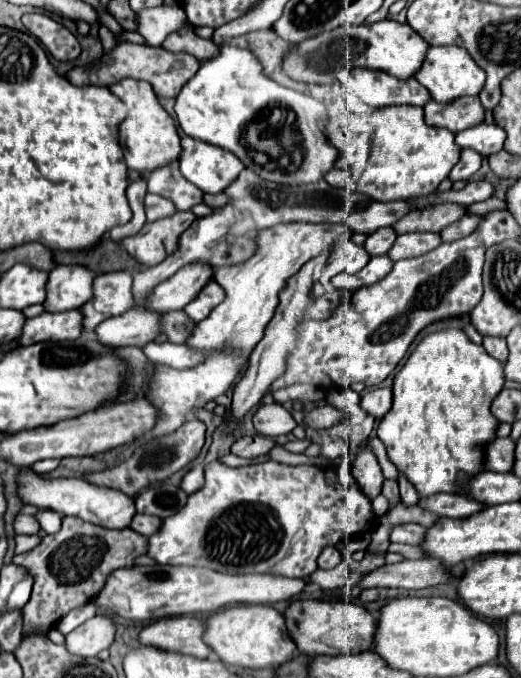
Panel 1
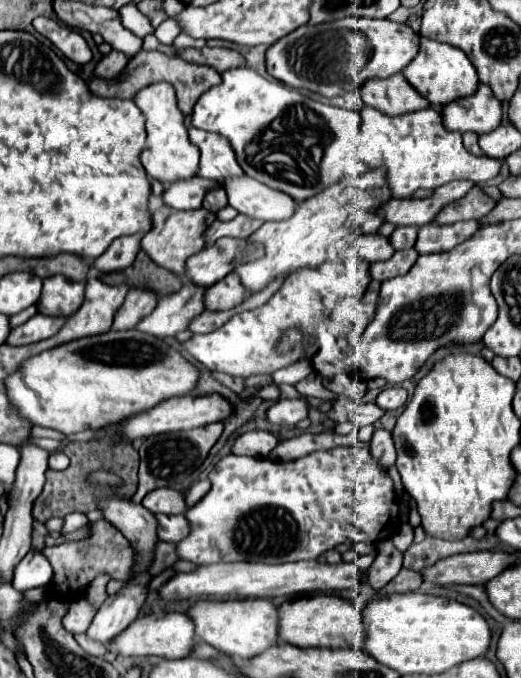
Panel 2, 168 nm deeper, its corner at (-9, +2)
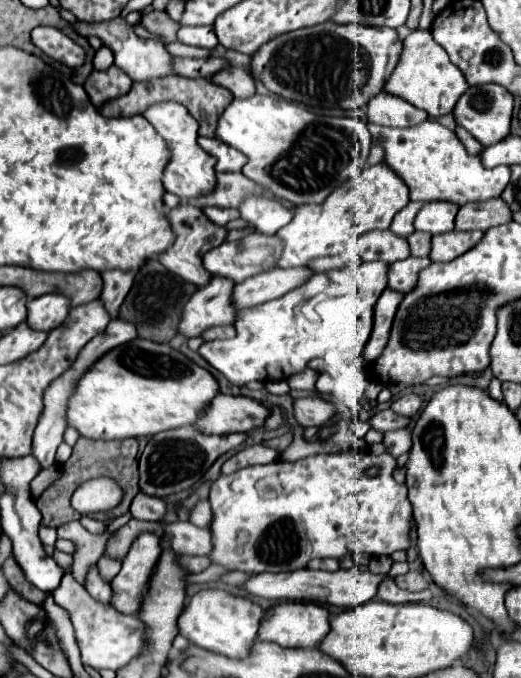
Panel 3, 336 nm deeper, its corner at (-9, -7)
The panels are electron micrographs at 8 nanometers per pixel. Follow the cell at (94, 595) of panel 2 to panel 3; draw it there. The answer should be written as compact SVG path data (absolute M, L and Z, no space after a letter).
M102 556L98 560L98 572L100 572L100 578L104 582L112 582L112 578L120 572L120 562L116 560L106 560L106 556Z

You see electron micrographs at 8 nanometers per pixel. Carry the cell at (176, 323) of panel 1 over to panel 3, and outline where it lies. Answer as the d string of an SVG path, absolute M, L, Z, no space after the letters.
M212 326L206 332L202 332L202 340L218 340L218 338L230 338L234 336L232 326Z

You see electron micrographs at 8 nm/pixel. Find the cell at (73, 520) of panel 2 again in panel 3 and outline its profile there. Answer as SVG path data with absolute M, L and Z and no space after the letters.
M82 516L82 518L80 518L80 524L82 524L88 532L92 532L92 534L102 534L102 532L106 530L106 524L104 524L104 522L92 520L92 518L88 518L88 516Z

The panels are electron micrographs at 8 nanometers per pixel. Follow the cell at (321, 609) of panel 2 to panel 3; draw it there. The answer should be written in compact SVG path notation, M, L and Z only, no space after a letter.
M280 602L274 604L270 610L266 610L266 620L262 620L262 636L258 636L264 642L280 644L282 648L318 648L318 644L328 636L330 632L330 612L324 606L312 604L312 602Z

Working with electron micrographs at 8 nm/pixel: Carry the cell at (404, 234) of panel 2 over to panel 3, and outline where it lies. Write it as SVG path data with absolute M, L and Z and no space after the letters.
M412 232L406 238L408 244L410 244L410 254L412 256L428 256L428 252L430 252L430 238L432 238L432 234Z

